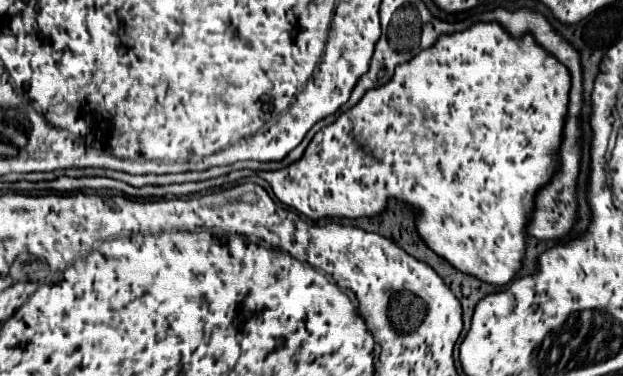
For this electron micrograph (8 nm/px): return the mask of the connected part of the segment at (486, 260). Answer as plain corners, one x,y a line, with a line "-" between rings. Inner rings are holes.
476,23
470,29
456,33
456,35
442,35
438,43
426,51
420,51
418,57
412,61
400,65
394,73
394,77
374,89
368,91
358,105
342,113
336,123
324,127
322,131
316,133
316,137
310,141
306,147
302,159
296,163
280,169
280,171
258,171
262,179
266,179
276,193
279,201
284,205
300,211
308,219
322,219
322,217
346,217
346,219
358,219
358,217
372,217
378,215
384,207
388,197
396,197
406,203
414,203
414,207
420,209
418,217
418,233
426,241
426,245
444,257
448,263
452,263
456,269
470,273
486,283
494,285
506,285
512,281
514,273
520,269
520,261
524,257
524,225
528,221
530,209
534,205
534,195
536,191
552,177
554,169
558,169
559,155
556,155
556,147
560,147
562,141
562,127
564,127
564,115
566,115
566,105
568,105
568,91
570,91
570,75
564,65
560,65
552,55
548,55
544,49
540,49
530,37
522,39
512,39
508,33
498,25
498,23

